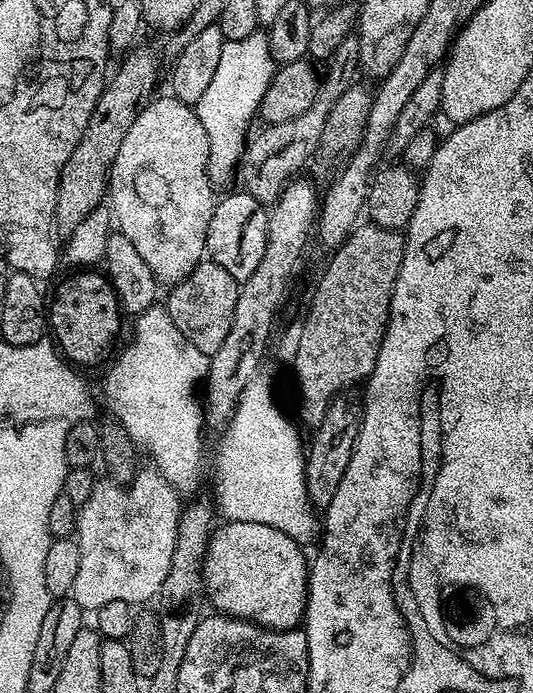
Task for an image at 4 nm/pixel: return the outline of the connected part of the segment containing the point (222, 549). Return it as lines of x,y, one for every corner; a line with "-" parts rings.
262,522
221,523
208,539
208,549
204,555
204,590
206,600
217,613
233,616
239,620
250,620
262,628
273,628
275,632
290,630
303,621
308,605
309,561
304,560
305,549
294,542
282,530
266,526

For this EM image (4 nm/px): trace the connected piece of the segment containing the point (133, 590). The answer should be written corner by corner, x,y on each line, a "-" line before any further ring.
158,470
152,472
137,471
136,476
129,484
116,484
114,481
107,478
97,479
96,485
90,490
90,498
86,498
84,504
79,505
78,515
76,517
76,531
74,539
78,550
82,554
82,559
78,561
78,575
74,578
74,586
70,593
70,599
78,602
81,610
95,610
106,606
106,602
126,602
133,606
144,604
148,599
159,597
160,587
166,574
170,574
170,558
174,558
174,542
178,538
178,522
182,511
182,496
172,487
170,482
166,482
166,478

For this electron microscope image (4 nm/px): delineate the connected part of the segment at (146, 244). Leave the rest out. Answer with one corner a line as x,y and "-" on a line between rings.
171,94
149,99
144,109
134,118
134,126
118,146
112,173
108,175
107,199
114,217
115,227
130,238
138,255
156,275
161,285
171,286
186,279
206,256
206,230
216,209
217,197
212,196
214,185
208,175
208,143
206,130
196,116
195,107
183,104

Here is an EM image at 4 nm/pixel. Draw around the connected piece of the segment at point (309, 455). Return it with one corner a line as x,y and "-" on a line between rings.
345,390
339,392
326,406
326,414
322,414
322,422
315,425
312,436
312,445
306,448
304,461
304,477
306,478
306,494
313,509
327,510
342,482
342,474
346,474
346,466
350,466
352,451
358,438
360,423
364,417
364,406
355,391

